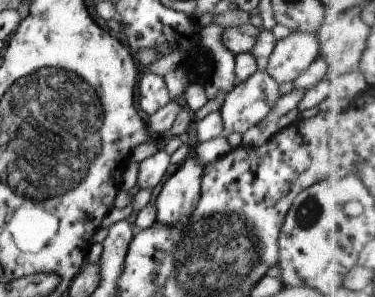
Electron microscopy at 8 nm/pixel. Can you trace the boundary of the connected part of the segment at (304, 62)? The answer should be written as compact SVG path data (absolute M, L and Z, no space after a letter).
M291 32L275 44L265 72L278 84L294 82L319 57L319 50L316 35Z

